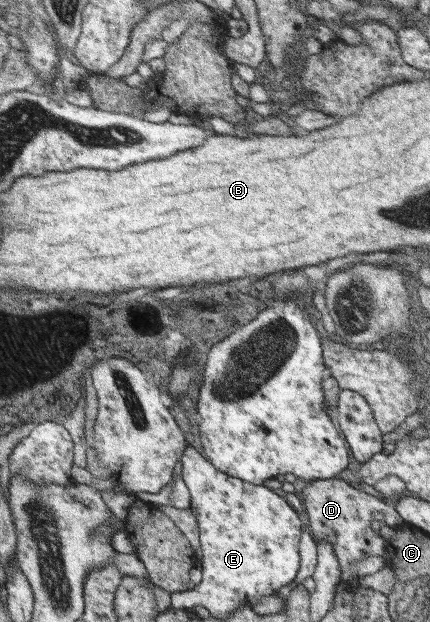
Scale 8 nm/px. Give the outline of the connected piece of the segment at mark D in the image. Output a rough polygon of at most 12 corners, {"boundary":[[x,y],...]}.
{"boundary":[[337,478],[301,492],[311,537],[326,541],[342,582],[350,563],[384,555],[370,527],[378,497]]}

